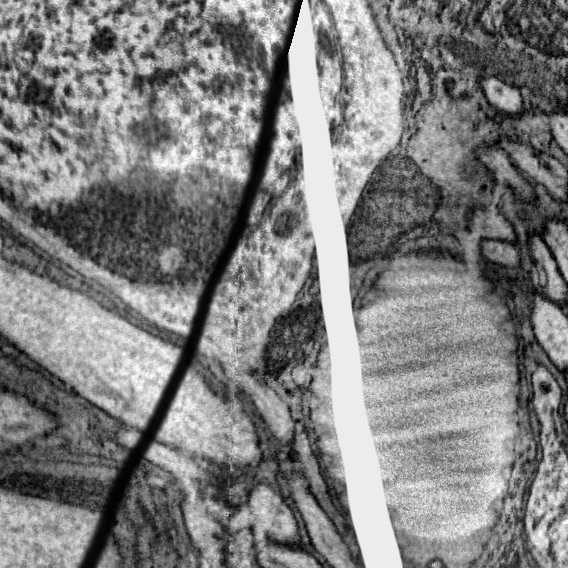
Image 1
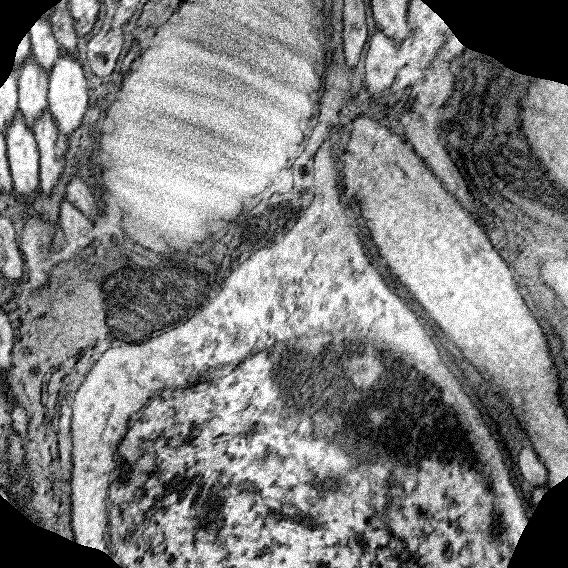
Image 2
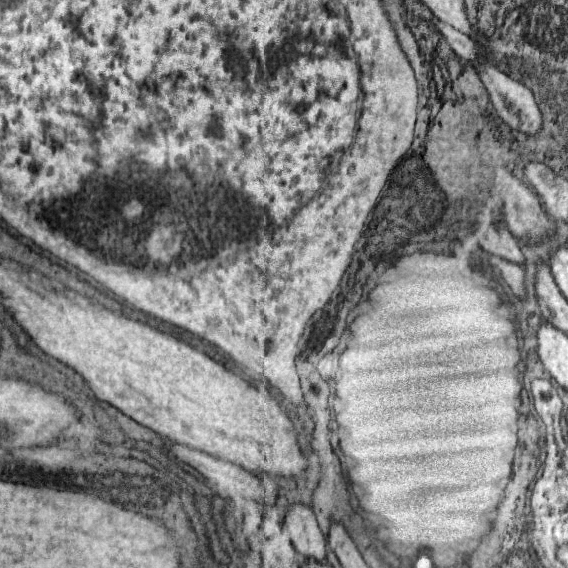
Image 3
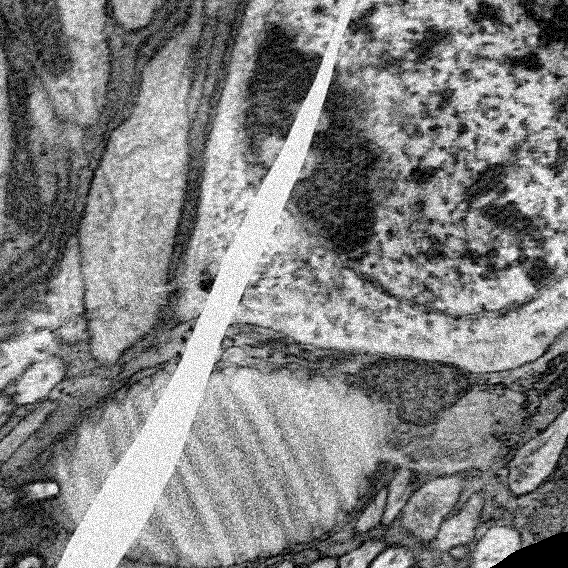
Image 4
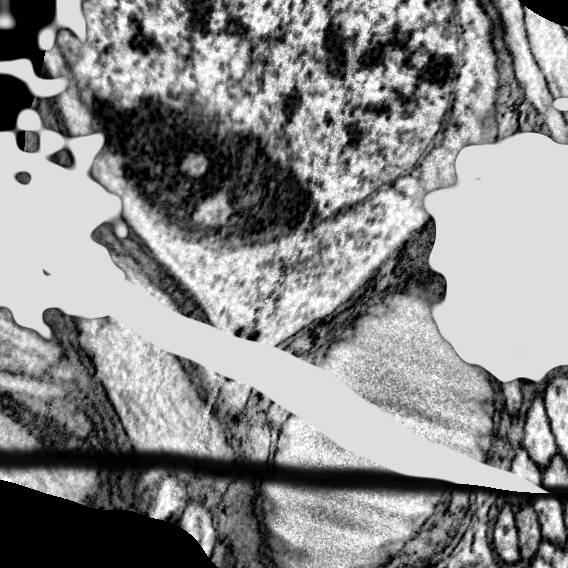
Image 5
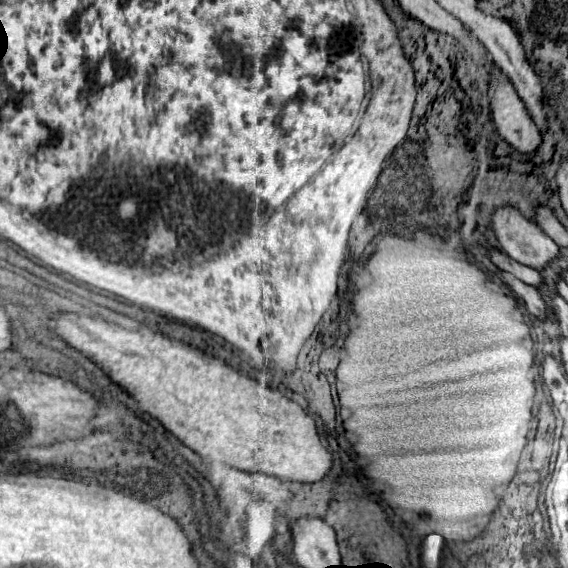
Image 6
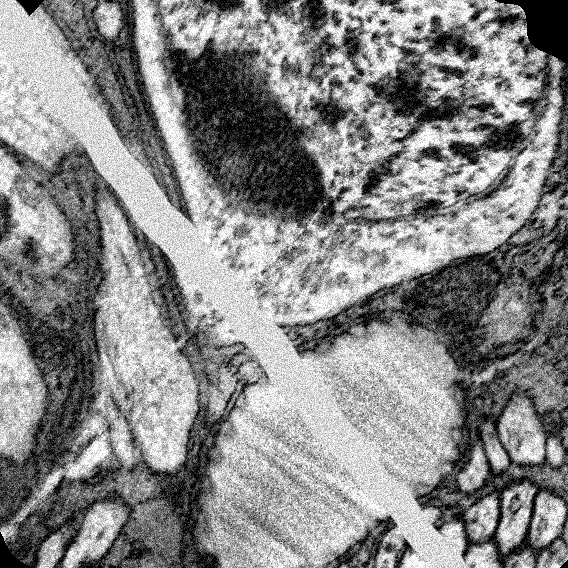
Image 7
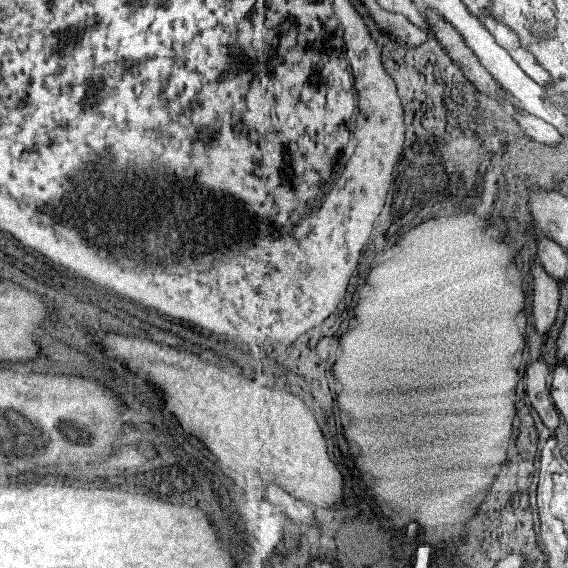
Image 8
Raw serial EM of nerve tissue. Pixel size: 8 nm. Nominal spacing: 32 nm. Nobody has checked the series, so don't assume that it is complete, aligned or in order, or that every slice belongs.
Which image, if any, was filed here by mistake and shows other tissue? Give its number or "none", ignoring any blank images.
none

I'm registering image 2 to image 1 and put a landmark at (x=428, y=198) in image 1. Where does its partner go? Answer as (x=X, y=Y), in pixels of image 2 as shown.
(x=117, y=284)

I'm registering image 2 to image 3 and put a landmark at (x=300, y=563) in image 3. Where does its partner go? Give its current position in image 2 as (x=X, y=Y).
(x=402, y=30)

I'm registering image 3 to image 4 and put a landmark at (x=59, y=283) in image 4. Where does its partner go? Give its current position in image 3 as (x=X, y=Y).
(x=227, y=488)

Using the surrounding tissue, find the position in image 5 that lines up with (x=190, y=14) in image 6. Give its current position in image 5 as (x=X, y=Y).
(x=315, y=0)

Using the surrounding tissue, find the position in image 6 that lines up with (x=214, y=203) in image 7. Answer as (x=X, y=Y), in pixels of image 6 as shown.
(x=167, y=283)

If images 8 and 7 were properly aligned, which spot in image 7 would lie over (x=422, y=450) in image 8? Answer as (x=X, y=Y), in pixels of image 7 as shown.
(x=269, y=508)

